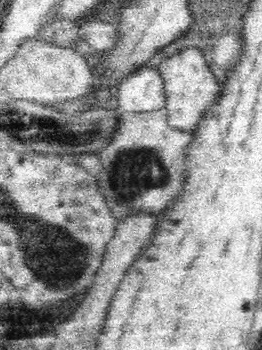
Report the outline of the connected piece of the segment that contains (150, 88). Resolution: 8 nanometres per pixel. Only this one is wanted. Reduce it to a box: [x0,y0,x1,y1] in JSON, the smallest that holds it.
[117,66,166,112]

